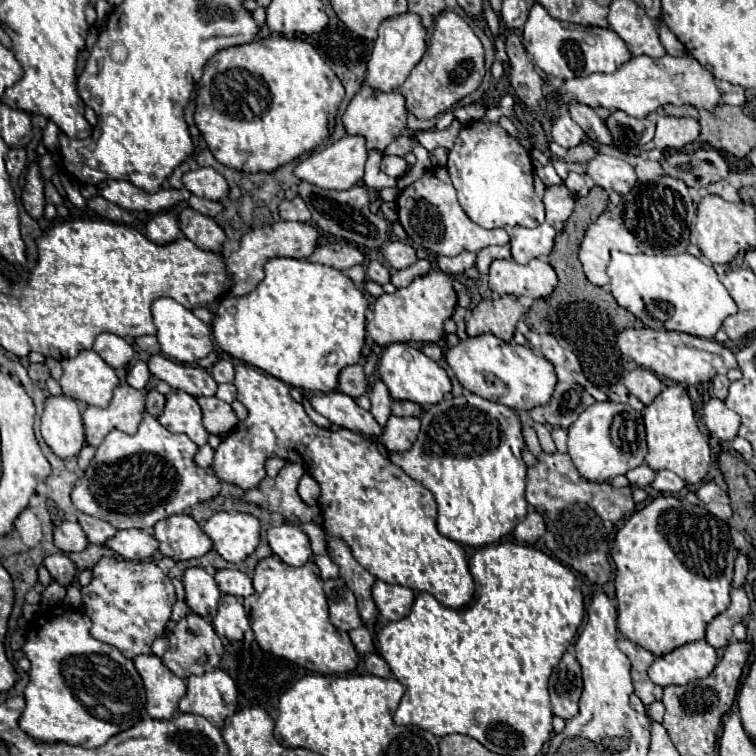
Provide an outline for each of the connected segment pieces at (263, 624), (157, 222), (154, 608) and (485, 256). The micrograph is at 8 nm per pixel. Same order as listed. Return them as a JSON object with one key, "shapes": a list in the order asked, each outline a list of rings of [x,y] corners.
{"shapes":[[[[270,556],[256,564],[252,582],[254,582],[254,590],[258,592],[254,594],[252,608],[248,614],[250,614],[250,624],[254,630],[256,642],[260,644],[262,650],[272,652],[274,656],[286,658],[298,666],[308,664],[308,670],[320,672],[320,674],[346,674],[358,666],[358,654],[354,650],[348,632],[334,628],[328,620],[328,598],[324,592],[324,582],[328,581],[318,576],[318,566],[314,562],[306,562],[300,568],[292,568],[284,564],[278,556]]],[[[162,212],[146,224],[146,236],[154,244],[170,244],[178,238],[178,234],[180,230],[178,230],[176,216],[170,212]]],[[[102,558],[92,568],[92,582],[80,590],[82,590],[84,614],[92,620],[90,634],[100,642],[116,646],[130,660],[140,654],[150,654],[150,646],[166,628],[166,622],[170,620],[172,614],[172,606],[176,602],[174,586],[170,578],[158,568],[156,562],[128,562],[122,558]]],[[[504,244],[504,246],[488,246],[488,248],[480,250],[478,252],[478,260],[476,260],[476,266],[478,266],[480,274],[488,274],[488,266],[496,258],[510,258],[510,244]]]]}

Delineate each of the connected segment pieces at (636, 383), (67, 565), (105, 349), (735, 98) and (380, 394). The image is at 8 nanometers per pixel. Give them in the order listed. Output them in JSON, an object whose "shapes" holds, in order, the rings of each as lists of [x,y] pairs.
{"shapes":[[[[636,368],[628,374],[624,374],[622,378],[624,386],[628,388],[630,394],[634,394],[642,404],[650,404],[664,388],[664,384],[658,380],[658,376],[654,372],[650,372],[648,368]]],[[[54,554],[44,560],[44,566],[48,568],[52,580],[56,580],[62,586],[70,586],[76,578],[76,566],[66,554]]],[[[108,332],[98,334],[92,348],[114,370],[126,368],[134,358],[134,348],[124,338],[108,334]]],[[[716,82],[724,92],[722,92],[722,102],[724,104],[738,104],[738,106],[744,106],[746,102],[746,96],[744,89],[741,87],[741,90],[736,90],[734,86],[726,84],[726,82]]],[[[376,380],[374,388],[372,388],[370,402],[372,402],[370,414],[374,416],[374,420],[376,420],[380,426],[386,426],[386,422],[388,422],[388,418],[390,418],[392,400],[390,400],[390,394],[386,392],[386,386],[384,386],[380,380]]]]}

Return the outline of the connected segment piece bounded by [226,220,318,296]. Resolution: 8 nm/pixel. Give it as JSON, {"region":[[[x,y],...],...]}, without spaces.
{"region":[[[276,222],[270,226],[262,226],[262,228],[254,228],[248,234],[242,236],[240,240],[240,248],[236,252],[232,252],[226,258],[226,272],[230,276],[230,290],[226,292],[226,296],[244,296],[248,292],[252,292],[258,282],[262,280],[264,272],[264,264],[276,256],[286,256],[286,258],[308,258],[318,242],[318,232],[316,228],[312,228],[306,222]]]}

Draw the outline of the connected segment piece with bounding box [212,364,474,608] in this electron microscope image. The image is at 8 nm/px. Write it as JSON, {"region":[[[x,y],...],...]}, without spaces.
{"region":[[[238,364],[236,378],[232,384],[236,386],[236,400],[242,402],[248,410],[248,418],[238,422],[236,428],[220,442],[220,446],[214,452],[212,470],[218,480],[234,484],[242,490],[250,490],[256,488],[260,480],[266,476],[264,462],[268,458],[280,456],[288,462],[302,464],[306,472],[312,474],[312,478],[322,488],[318,506],[324,518],[326,532],[344,538],[354,558],[372,576],[388,584],[400,584],[410,590],[428,592],[446,608],[462,608],[472,602],[474,578],[468,570],[466,552],[458,542],[442,536],[436,530],[436,500],[428,488],[424,488],[420,482],[412,480],[402,468],[392,464],[390,458],[378,450],[376,442],[372,442],[364,434],[352,430],[332,432],[332,430],[318,428],[308,418],[302,404],[292,400],[290,388],[282,380],[262,372],[260,368],[250,364]]]}

